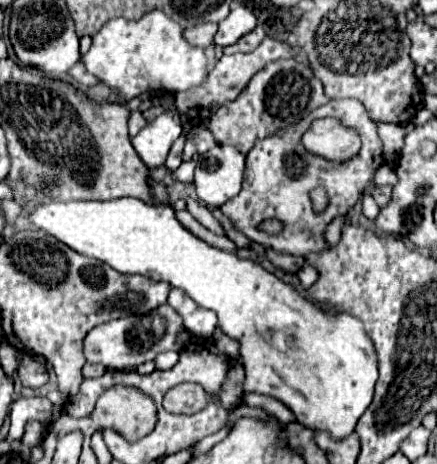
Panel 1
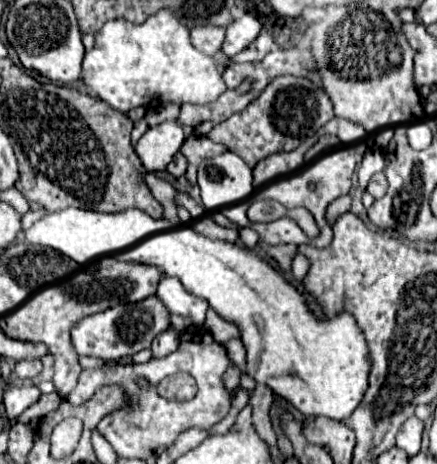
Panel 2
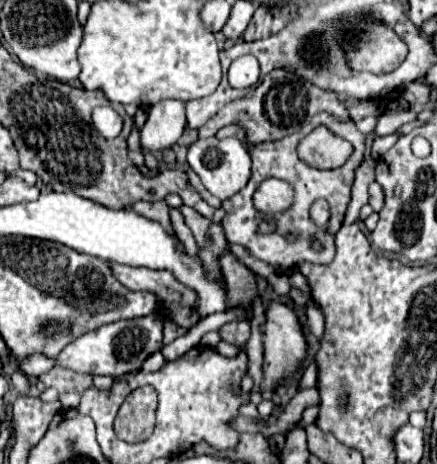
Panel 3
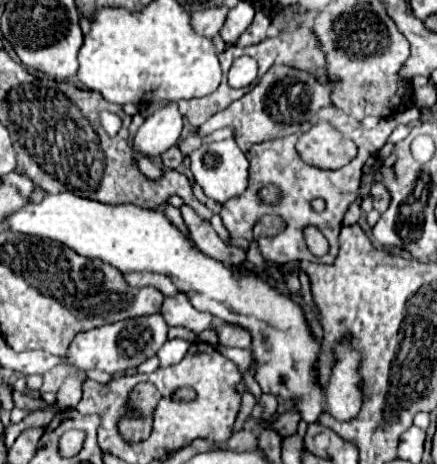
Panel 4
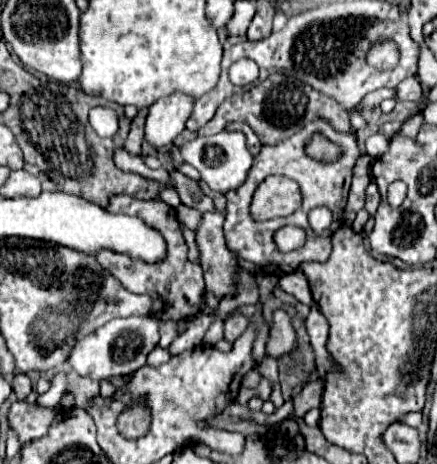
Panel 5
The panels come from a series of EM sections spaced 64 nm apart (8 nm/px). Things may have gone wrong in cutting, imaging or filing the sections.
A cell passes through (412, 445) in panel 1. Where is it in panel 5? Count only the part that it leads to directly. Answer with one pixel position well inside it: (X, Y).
(404, 442)

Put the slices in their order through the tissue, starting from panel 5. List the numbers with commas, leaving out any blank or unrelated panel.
5, 3, 4, 2, 1

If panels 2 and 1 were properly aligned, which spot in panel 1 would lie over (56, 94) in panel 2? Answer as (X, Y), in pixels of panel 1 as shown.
(53, 88)

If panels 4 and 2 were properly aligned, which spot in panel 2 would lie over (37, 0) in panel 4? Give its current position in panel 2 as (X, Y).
(39, 4)

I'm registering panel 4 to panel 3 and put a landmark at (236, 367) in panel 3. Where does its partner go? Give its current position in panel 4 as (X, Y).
(236, 367)

